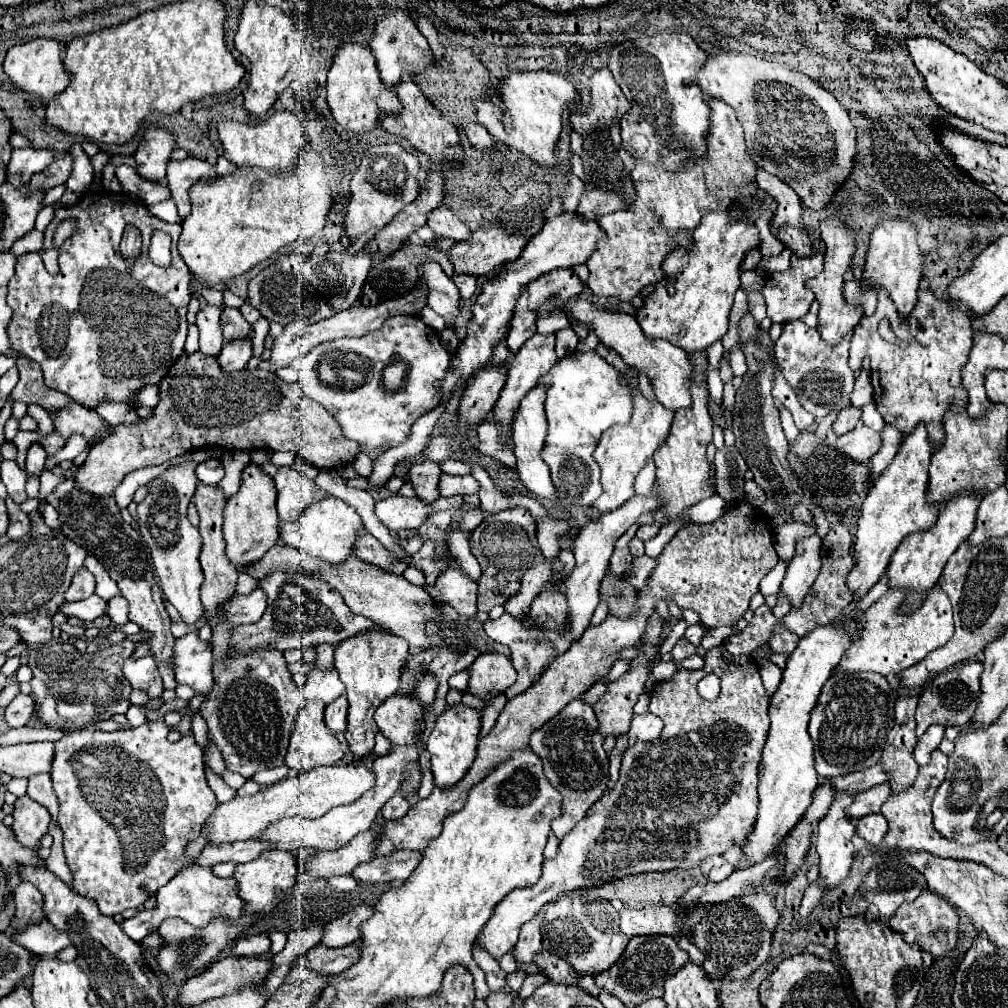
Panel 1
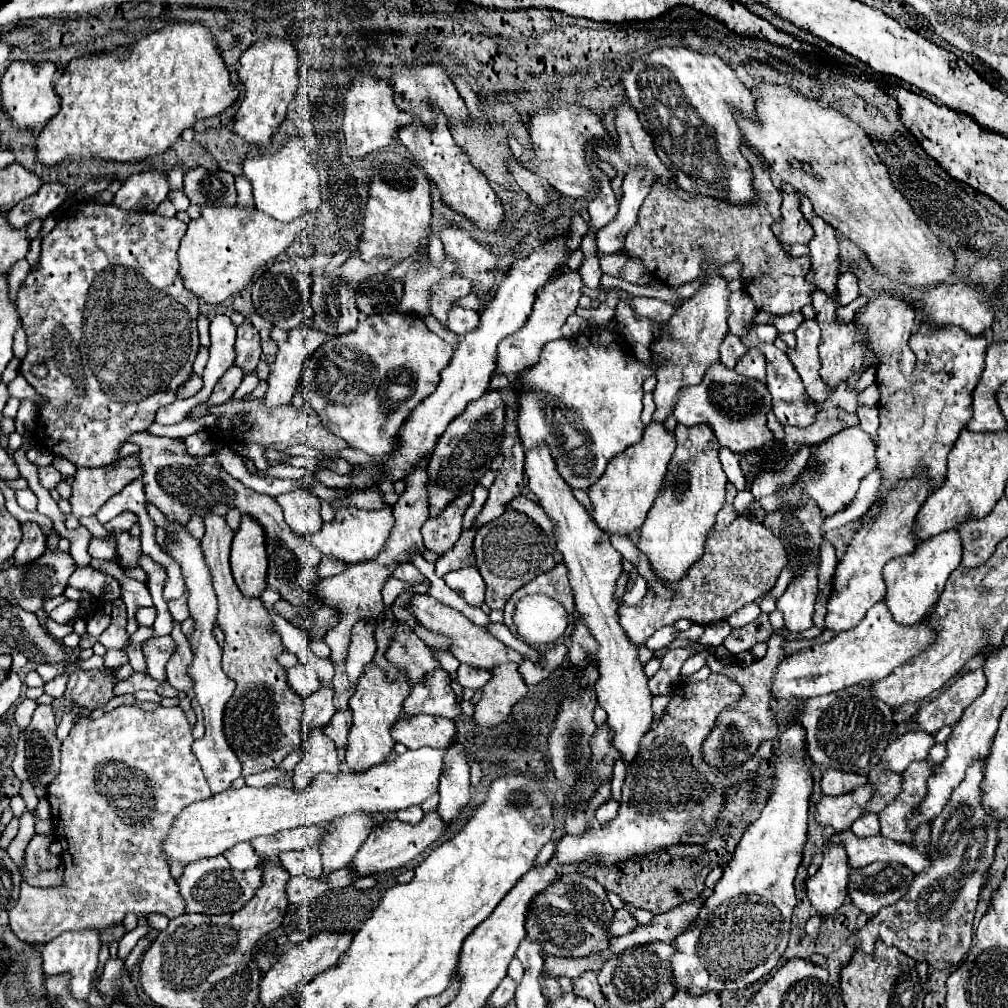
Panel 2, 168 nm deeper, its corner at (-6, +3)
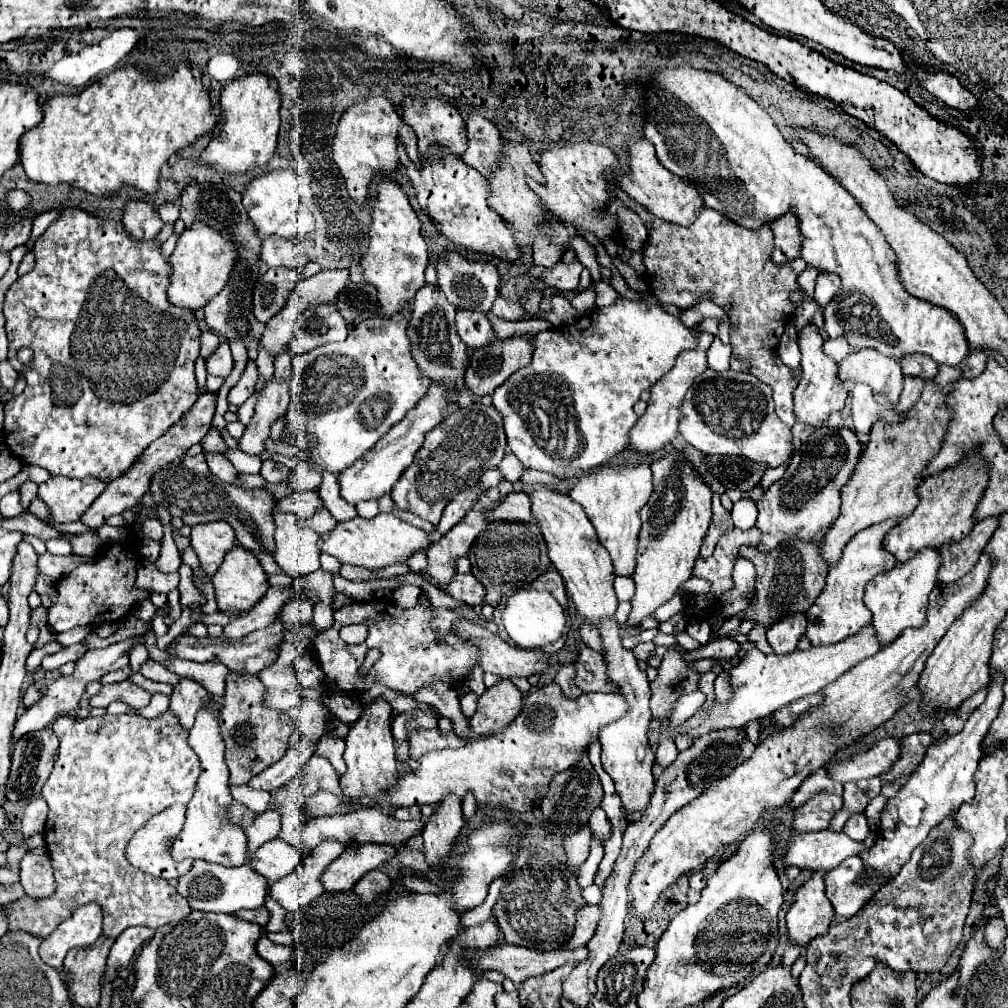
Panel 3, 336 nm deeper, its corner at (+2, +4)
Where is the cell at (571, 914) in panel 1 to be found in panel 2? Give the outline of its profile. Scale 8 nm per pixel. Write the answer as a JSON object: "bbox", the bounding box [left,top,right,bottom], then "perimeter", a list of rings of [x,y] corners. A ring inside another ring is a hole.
{"bbox":[525,874,613,958],"perimeter":[[[561,874],[547,890],[539,892],[527,912],[525,930],[527,938],[541,944],[545,954],[563,958],[581,958],[593,952],[601,952],[609,944],[611,936],[605,932],[609,920],[613,920],[613,906],[607,900],[607,892],[597,880],[585,874]]]}

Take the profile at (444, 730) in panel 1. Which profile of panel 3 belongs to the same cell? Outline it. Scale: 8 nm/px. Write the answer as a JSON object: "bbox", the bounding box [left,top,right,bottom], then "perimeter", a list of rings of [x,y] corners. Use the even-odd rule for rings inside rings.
{"bbox":[421,793,465,867],"perimeter":[[[453,793],[445,795],[445,799],[437,803],[433,815],[425,819],[425,827],[421,831],[421,837],[425,841],[425,857],[429,865],[439,867],[439,859],[449,855],[451,845],[455,837],[461,833],[463,825],[465,821],[461,811],[461,799]]]}

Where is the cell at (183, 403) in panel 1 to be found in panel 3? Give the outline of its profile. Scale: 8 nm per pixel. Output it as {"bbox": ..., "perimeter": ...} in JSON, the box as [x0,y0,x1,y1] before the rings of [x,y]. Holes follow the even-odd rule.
{"bbox":[39,477,107,523],"perimeter":[[[51,477],[39,485],[39,497],[51,509],[55,523],[71,523],[81,519],[81,515],[91,507],[105,487],[107,483],[101,483],[101,479],[93,477]]]}

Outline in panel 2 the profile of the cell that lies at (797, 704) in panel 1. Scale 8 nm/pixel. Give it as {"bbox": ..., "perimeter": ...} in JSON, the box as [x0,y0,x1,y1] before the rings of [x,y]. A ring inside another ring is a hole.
{"bbox":[671,700,813,996],"perimeter":[[[801,700],[795,704],[795,724],[789,726],[779,738],[779,752],[775,754],[775,776],[773,788],[767,806],[761,816],[745,830],[731,862],[725,866],[721,880],[713,886],[713,894],[703,902],[697,918],[685,928],[683,934],[675,938],[675,954],[671,956],[671,978],[675,992],[687,992],[691,996],[701,996],[707,992],[721,990],[739,990],[755,984],[767,976],[781,960],[787,940],[789,940],[789,922],[793,908],[797,904],[793,880],[801,864],[801,854],[807,836],[807,812],[809,796],[813,790],[813,778],[809,774],[809,764],[805,762],[805,730],[797,722],[797,712],[801,712]]]}

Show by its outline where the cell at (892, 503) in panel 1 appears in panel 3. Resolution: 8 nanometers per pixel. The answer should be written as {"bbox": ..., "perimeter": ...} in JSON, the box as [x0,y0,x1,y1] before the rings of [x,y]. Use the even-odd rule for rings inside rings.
{"bbox":[807,519,899,645],"perimeter":[[[887,519],[873,527],[859,531],[843,549],[837,565],[829,567],[827,583],[821,595],[815,599],[813,609],[807,611],[807,637],[813,645],[839,643],[849,635],[855,635],[863,625],[871,623],[871,611],[863,603],[865,585],[881,571],[889,571],[895,565],[895,557],[883,549],[883,539],[899,523],[899,519]]]}

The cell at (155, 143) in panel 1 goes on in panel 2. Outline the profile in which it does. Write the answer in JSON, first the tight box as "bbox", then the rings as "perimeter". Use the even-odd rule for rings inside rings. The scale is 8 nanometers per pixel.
{"bbox":[113,170,169,212],"perimeter":[[[155,170],[129,176],[115,194],[113,204],[123,210],[155,212],[157,206],[167,198],[169,184],[167,176]]]}

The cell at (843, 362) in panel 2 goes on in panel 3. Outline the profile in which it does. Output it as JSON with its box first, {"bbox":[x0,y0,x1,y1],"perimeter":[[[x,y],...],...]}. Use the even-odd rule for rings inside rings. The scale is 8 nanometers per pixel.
{"bbox":[793,323,851,429],"perimeter":[[[809,323],[799,331],[799,349],[801,349],[801,355],[803,355],[801,357],[803,375],[801,375],[801,381],[795,389],[795,393],[793,393],[793,397],[795,397],[795,417],[797,417],[797,421],[801,421],[801,423],[805,423],[813,429],[819,429],[819,427],[825,427],[825,421],[833,411],[843,409],[851,383],[845,383],[845,381],[839,379],[839,375],[837,375],[839,367],[837,367],[835,359],[831,359],[829,355],[823,353],[823,339],[821,339],[815,325]]]}

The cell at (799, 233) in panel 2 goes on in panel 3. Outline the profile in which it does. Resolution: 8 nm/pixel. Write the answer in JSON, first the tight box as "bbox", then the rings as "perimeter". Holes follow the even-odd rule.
{"bbox":[771,213,801,261],"perimeter":[[[793,213],[781,215],[781,219],[771,223],[771,229],[773,229],[773,235],[775,235],[775,243],[783,251],[785,259],[793,261],[795,257],[799,257],[801,229],[799,229],[799,223],[797,223],[797,217]]]}

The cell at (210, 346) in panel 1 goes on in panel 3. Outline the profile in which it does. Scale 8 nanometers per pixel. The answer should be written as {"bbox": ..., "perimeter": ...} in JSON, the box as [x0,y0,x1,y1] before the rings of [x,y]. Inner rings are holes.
{"bbox":[205,341,233,378],"perimeter":[[[221,341],[219,347],[215,349],[215,353],[205,359],[206,372],[208,375],[226,378],[231,367],[233,367],[233,357],[231,357],[229,343]]]}

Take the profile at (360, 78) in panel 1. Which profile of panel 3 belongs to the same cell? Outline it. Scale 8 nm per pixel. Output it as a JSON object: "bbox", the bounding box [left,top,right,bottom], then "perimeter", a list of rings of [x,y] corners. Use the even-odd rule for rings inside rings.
{"bbox":[333,97,421,205],"perimeter":[[[385,97],[363,99],[359,103],[351,105],[341,115],[341,121],[339,121],[339,127],[337,127],[337,133],[333,139],[333,159],[335,159],[337,167],[341,169],[341,175],[345,177],[349,197],[355,199],[359,205],[369,195],[371,177],[377,171],[383,171],[383,169],[391,171],[397,167],[397,161],[399,161],[397,159],[397,143],[403,143],[407,147],[407,155],[413,163],[421,163],[415,131],[399,119],[393,105]]]}

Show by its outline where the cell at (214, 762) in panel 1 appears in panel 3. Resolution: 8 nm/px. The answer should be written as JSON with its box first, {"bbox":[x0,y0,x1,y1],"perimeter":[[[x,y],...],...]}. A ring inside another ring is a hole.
{"bbox":[171,697,247,867],"perimeter":[[[213,697],[211,701],[213,705],[205,703],[197,711],[195,725],[189,729],[187,743],[201,761],[201,775],[197,779],[195,793],[191,801],[187,803],[187,819],[185,819],[183,831],[179,833],[179,837],[175,839],[171,847],[171,855],[175,861],[183,861],[189,857],[189,859],[213,861],[225,867],[239,867],[247,863],[247,839],[245,839],[243,829],[233,827],[231,823],[225,823],[225,807],[229,805],[231,795],[229,795],[229,781],[227,781],[229,769],[223,759],[225,745],[223,745],[223,737],[219,729],[219,715],[221,715],[223,705]]]}

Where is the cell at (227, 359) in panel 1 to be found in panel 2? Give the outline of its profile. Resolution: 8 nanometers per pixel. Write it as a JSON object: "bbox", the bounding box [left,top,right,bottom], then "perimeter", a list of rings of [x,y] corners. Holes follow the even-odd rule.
{"bbox":[207,368,243,406],"perimeter":[[[229,368],[229,372],[225,372],[225,376],[221,376],[221,380],[215,384],[213,394],[209,396],[207,404],[217,406],[217,404],[223,404],[225,400],[229,400],[235,394],[235,390],[239,388],[241,380],[243,380],[241,368]]]}

